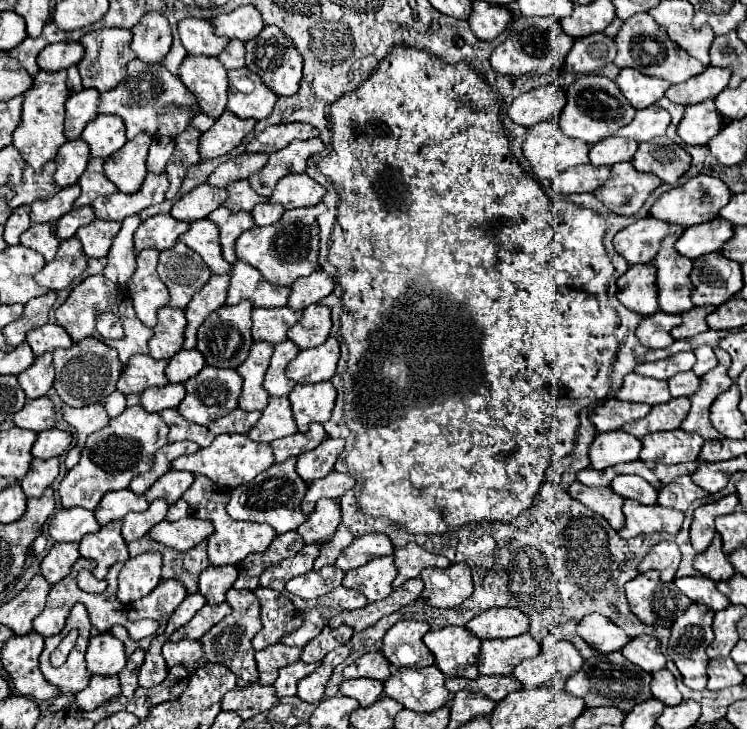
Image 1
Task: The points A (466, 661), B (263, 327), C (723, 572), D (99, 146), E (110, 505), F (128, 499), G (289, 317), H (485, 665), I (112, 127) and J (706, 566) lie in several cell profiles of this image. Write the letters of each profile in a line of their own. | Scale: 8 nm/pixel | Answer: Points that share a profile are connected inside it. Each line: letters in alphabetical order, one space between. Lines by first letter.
A
B G
C J
D I
E F
H

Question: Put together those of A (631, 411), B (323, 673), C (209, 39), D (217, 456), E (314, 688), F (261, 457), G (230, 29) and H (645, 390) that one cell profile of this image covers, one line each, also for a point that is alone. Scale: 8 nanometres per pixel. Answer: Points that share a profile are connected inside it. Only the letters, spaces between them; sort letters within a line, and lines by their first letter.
A
B E
C
D F
G
H

